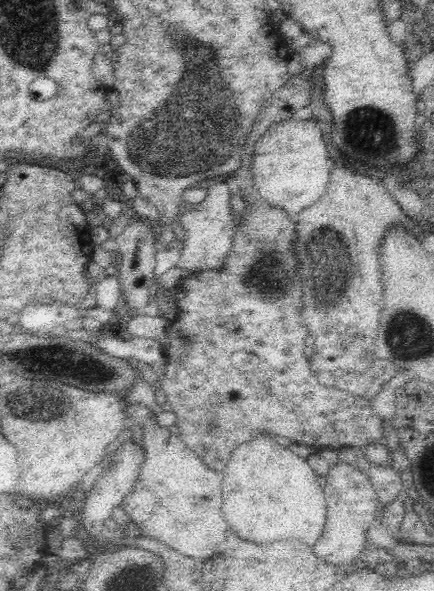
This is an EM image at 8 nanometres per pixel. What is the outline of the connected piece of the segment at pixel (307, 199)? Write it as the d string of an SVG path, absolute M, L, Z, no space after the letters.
M282 121L272 124L254 145L250 174L257 195L267 205L278 205L286 213L298 213L314 205L324 195L333 170L328 147L318 123Z

